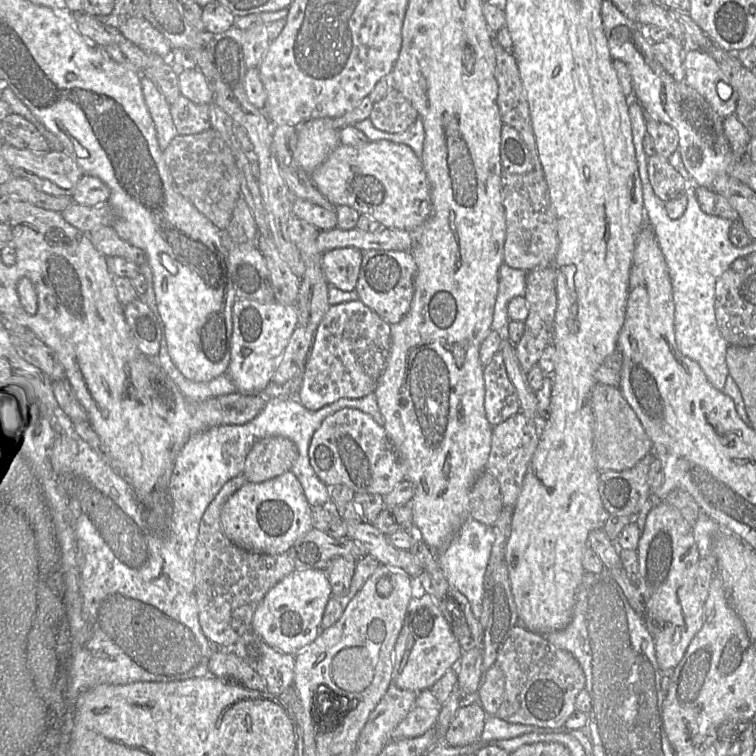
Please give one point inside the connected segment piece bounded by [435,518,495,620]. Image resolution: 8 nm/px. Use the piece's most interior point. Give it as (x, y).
(464, 563)

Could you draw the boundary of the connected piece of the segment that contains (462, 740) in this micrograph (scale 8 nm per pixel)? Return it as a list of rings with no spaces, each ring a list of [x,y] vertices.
[[[469,699],[458,710],[444,742],[453,747],[467,746],[481,740],[487,714],[475,699]]]

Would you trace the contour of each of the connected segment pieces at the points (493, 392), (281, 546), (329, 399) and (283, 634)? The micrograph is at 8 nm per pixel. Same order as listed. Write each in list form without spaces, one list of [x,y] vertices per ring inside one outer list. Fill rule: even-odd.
[[[501,350],[484,367],[485,415],[492,427],[521,412],[515,387],[506,370]]]
[[[291,471],[260,483],[245,482],[223,504],[220,521],[224,534],[232,543],[250,552],[270,555],[286,553],[298,538],[312,528],[311,506],[299,480]]]
[[[360,299],[330,306],[324,315],[306,359],[297,400],[308,410],[317,411],[341,398],[359,399],[374,393],[386,366],[391,347],[390,324]]]
[[[325,569],[293,570],[265,594],[254,612],[251,630],[280,652],[295,655],[319,634],[324,609],[331,595]]]

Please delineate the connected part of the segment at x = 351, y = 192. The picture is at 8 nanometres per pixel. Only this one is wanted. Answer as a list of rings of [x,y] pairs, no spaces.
[[[369,140],[359,147],[340,144],[310,177],[332,204],[349,206],[386,228],[411,231],[422,225],[431,213],[430,184],[422,160],[403,143]]]

